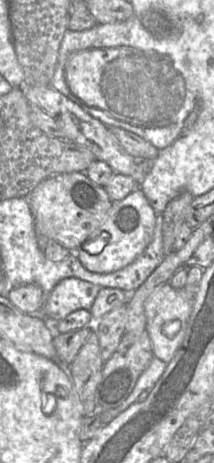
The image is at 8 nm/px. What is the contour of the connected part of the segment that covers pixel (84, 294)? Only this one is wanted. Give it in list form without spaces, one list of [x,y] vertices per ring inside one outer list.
[[[65,278],[46,295],[43,315],[46,320],[59,322],[78,309],[90,311],[101,288],[79,278]]]

